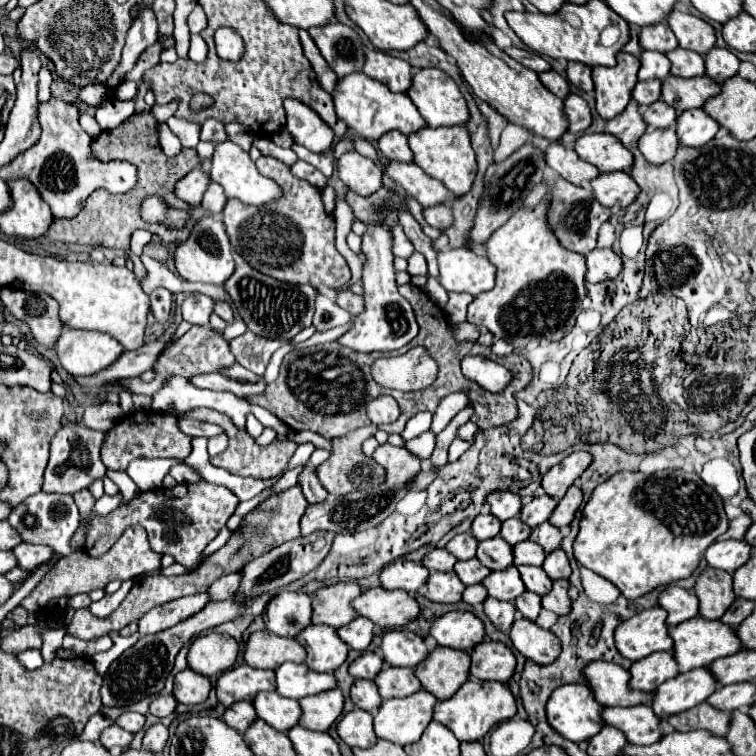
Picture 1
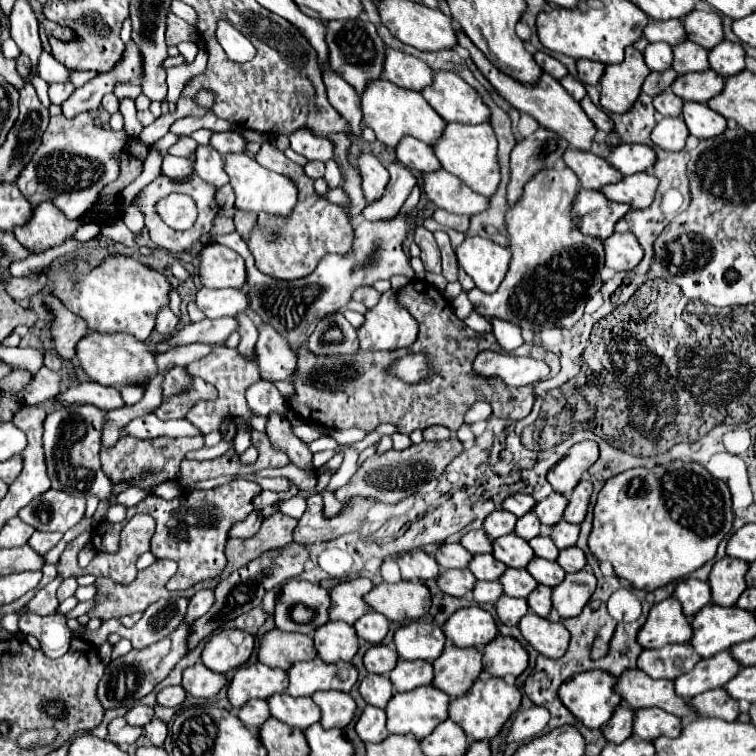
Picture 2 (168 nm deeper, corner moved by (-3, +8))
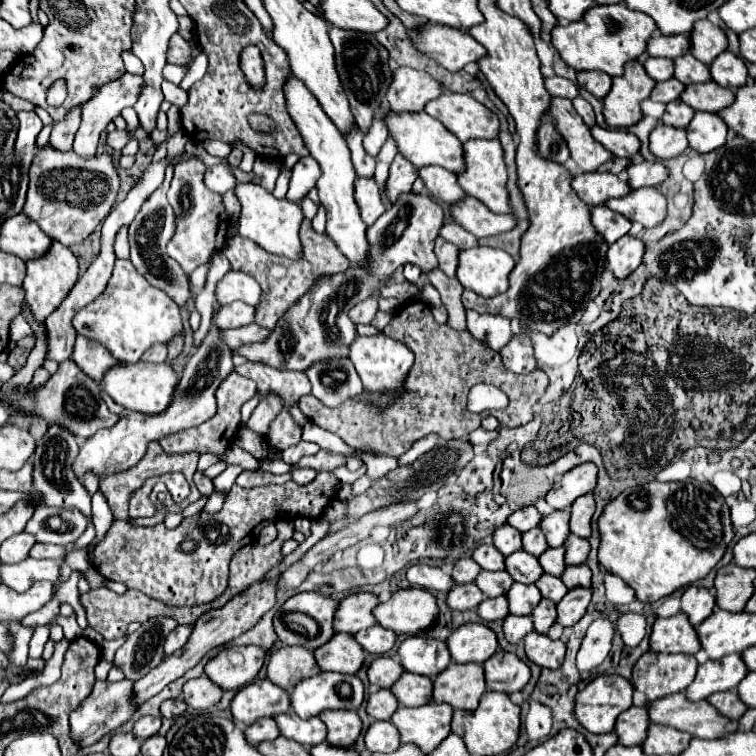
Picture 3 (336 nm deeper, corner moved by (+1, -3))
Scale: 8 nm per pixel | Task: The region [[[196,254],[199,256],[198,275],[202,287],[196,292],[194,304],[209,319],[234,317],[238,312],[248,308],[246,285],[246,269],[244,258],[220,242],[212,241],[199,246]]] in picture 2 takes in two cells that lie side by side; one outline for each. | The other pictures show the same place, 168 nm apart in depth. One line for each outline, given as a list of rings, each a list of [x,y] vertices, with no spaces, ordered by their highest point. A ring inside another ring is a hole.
[[[212,241],[199,246],[198,275],[202,287],[245,289],[246,269],[244,258],[220,242]]]
[[[201,287],[196,292],[194,304],[209,319],[234,317],[248,308],[245,289]]]

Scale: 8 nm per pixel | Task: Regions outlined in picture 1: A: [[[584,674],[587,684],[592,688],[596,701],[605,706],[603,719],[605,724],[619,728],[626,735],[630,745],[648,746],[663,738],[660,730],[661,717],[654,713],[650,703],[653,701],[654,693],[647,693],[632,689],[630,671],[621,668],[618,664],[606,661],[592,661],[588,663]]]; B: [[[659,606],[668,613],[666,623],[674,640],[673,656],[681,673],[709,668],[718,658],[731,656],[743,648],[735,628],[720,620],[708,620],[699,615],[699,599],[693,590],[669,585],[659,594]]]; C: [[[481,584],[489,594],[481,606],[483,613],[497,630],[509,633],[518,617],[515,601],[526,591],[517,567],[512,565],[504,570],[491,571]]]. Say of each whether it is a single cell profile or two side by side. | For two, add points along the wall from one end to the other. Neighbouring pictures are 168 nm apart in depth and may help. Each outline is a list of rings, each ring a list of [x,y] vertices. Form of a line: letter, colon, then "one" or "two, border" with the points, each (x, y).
A: two, border (649, 704), (627, 706), (605, 707)
B: two, border (699, 615), (684, 621), (669, 628)
C: two, border (489, 597), (502, 599), (514, 601)

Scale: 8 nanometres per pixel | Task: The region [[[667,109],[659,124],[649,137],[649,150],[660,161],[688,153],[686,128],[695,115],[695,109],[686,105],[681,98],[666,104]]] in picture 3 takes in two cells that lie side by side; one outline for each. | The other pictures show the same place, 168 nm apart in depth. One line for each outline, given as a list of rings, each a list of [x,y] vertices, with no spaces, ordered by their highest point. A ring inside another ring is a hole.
[[[681,98],[666,105],[667,109],[660,122],[663,122],[664,125],[670,125],[670,127],[687,128],[695,115],[695,109],[683,103]]]
[[[663,122],[656,124],[649,137],[649,150],[660,161],[688,153],[686,128],[670,127]]]

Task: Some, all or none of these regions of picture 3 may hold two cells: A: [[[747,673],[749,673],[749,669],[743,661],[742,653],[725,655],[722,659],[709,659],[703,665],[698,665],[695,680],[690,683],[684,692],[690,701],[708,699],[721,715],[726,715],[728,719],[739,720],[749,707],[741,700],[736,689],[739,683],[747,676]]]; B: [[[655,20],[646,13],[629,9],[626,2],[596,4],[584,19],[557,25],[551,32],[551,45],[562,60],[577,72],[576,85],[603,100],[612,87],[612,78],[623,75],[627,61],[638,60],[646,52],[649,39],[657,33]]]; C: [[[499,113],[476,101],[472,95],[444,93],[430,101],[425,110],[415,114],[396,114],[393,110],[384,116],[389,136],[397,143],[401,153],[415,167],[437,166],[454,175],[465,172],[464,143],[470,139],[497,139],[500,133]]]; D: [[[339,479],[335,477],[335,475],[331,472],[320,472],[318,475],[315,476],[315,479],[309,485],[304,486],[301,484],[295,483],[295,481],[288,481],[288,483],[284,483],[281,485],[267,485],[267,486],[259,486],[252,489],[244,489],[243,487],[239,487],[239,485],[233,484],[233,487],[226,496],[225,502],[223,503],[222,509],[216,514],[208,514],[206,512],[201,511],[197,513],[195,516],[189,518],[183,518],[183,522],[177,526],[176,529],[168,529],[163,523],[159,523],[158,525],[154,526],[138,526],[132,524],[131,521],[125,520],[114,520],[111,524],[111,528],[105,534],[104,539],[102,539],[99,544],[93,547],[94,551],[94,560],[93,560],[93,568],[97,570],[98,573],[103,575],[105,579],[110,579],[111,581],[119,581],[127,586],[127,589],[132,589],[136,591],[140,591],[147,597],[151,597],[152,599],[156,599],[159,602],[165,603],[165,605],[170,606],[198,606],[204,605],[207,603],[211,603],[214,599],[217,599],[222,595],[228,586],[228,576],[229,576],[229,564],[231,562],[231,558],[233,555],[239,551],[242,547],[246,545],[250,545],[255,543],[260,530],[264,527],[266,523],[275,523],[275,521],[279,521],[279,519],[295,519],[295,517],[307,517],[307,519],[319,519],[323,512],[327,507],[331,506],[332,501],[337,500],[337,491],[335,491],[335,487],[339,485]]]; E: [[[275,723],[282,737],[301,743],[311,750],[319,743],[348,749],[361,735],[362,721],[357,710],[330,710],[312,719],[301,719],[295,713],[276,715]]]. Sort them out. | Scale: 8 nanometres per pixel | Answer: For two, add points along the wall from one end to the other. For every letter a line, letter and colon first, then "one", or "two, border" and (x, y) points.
A: two, border (735, 691), (722, 690), (714, 692), (707, 698)
B: two, border (576, 71), (580, 69), (595, 69), (605, 72), (611, 78)
C: two, border (424, 111), (438, 119), (463, 143)
D: one
E: two, border (318, 716), (326, 729), (326, 741)

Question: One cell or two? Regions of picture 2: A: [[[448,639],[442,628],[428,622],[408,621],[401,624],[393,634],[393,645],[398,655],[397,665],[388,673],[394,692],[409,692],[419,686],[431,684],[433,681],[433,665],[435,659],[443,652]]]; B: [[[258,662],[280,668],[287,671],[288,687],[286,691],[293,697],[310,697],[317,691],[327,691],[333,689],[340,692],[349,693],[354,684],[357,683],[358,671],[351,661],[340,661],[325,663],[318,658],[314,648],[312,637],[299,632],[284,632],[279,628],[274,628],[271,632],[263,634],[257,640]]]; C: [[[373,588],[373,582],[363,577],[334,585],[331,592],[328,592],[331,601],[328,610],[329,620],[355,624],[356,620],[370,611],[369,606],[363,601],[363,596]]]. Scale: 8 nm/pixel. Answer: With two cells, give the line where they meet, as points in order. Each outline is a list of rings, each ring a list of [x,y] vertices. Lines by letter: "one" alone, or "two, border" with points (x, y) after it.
A: two, border (398, 659), (426, 659), (431, 663)
B: two, border (317, 657), (296, 660), (287, 671)
C: one

